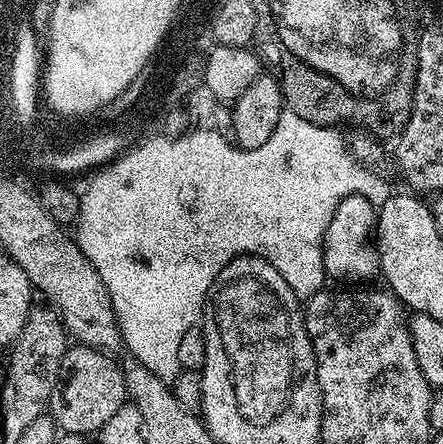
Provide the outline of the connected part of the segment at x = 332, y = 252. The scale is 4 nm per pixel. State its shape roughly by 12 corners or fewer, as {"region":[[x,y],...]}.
{"region":[[339,202],[323,242],[330,281],[357,286],[381,271],[377,208]]}

